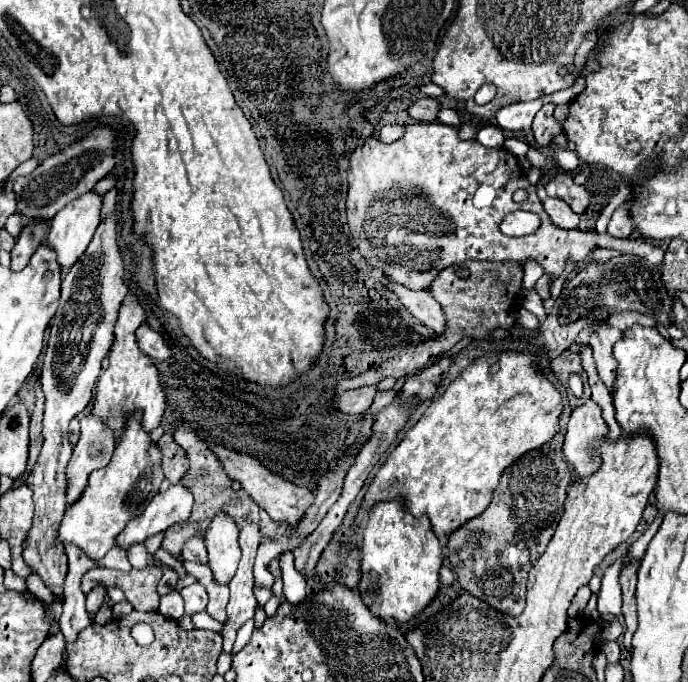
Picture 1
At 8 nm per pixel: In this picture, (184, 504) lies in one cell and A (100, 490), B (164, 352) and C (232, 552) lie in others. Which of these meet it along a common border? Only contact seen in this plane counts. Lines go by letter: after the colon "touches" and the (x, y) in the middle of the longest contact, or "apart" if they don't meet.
A: touches (134, 518)
B: apart
C: apart

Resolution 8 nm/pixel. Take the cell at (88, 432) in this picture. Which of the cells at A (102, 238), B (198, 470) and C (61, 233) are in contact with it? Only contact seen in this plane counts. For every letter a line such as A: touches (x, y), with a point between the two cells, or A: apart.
A: touches (65, 478)
B: apart
C: apart

